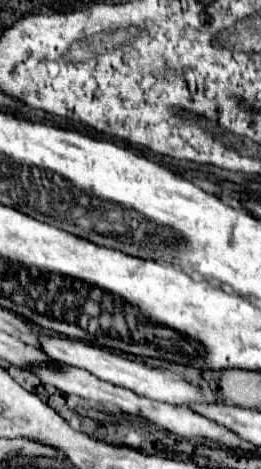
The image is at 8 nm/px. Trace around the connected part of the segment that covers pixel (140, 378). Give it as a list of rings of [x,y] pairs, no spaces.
[[[38,333],[38,343],[42,347],[42,351],[54,359],[54,361],[60,361],[60,363],[68,363],[72,367],[80,367],[80,369],[86,369],[90,371],[92,375],[100,377],[102,381],[108,381],[112,385],[120,385],[120,387],[126,387],[126,389],[132,389],[134,393],[138,395],[146,395],[150,399],[156,399],[156,401],[164,401],[164,403],[172,403],[172,405],[188,405],[192,401],[196,403],[204,403],[204,401],[210,401],[210,395],[208,393],[202,393],[200,389],[192,387],[190,383],[184,383],[184,381],[174,381],[170,377],[166,377],[164,373],[160,373],[158,369],[148,369],[146,365],[142,365],[142,361],[134,361],[134,359],[128,359],[128,357],[122,357],[118,353],[112,353],[110,349],[106,347],[100,347],[100,345],[90,345],[88,341],[80,341],[80,339],[68,339],[64,335],[46,335],[46,333]]]

